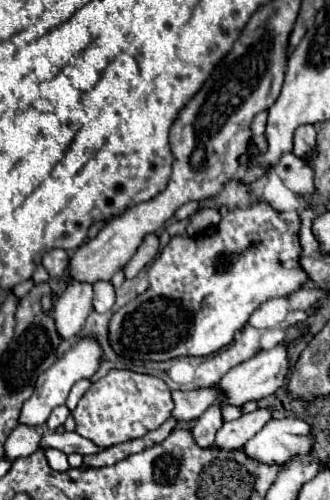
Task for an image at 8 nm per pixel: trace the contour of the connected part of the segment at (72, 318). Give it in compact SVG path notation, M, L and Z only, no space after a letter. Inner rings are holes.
M71 282L67 286L67 290L61 294L61 298L57 300L55 326L57 326L57 332L63 340L73 340L81 332L85 318L93 310L91 298L93 298L91 284Z

